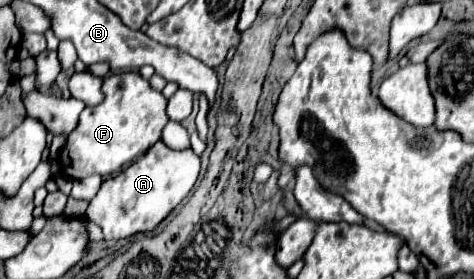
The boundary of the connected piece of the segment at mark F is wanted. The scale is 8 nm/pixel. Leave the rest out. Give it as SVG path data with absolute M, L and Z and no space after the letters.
M139 72L111 74L103 82L105 100L95 108L85 108L79 116L79 124L69 134L65 148L61 150L61 172L73 180L87 178L91 174L107 176L123 170L135 158L145 154L157 140L167 118L167 98L159 90L151 90L151 84L143 80Z

